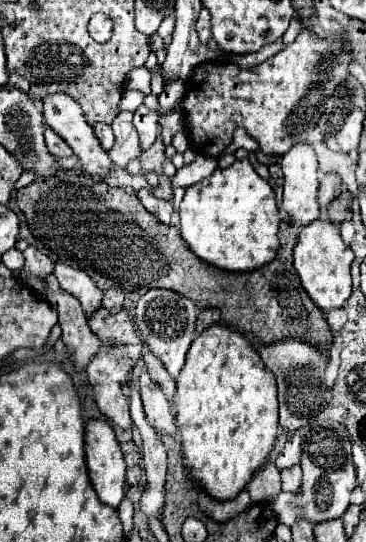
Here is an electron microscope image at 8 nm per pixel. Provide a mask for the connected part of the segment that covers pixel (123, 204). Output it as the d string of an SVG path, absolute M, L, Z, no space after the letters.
M60 172L40 182L32 182L16 192L16 204L26 216L26 222L32 230L32 242L42 254L46 254L52 262L64 262L68 266L84 270L100 290L120 288L120 290L138 290L138 288L166 288L174 290L186 298L190 298L200 310L218 308L224 322L234 326L240 332L250 332L250 336L262 344L272 344L274 340L302 338L316 346L320 352L330 354L332 348L332 332L326 322L324 312L310 300L306 290L300 284L300 278L292 266L292 248L296 244L296 232L286 228L286 220L280 224L280 248L276 258L266 264L266 268L258 268L252 272L226 272L218 270L198 256L190 252L186 242L182 240L178 228L160 224L146 208L142 208L136 194L126 194L124 188L114 188L104 180L94 180L84 174Z

